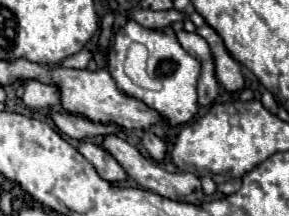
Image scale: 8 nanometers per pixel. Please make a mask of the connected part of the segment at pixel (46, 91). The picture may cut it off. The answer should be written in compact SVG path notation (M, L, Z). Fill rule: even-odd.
M27 82L25 84L25 94L23 94L23 104L27 108L45 108L45 106L55 106L59 102L59 90L55 86L45 86L41 82Z

